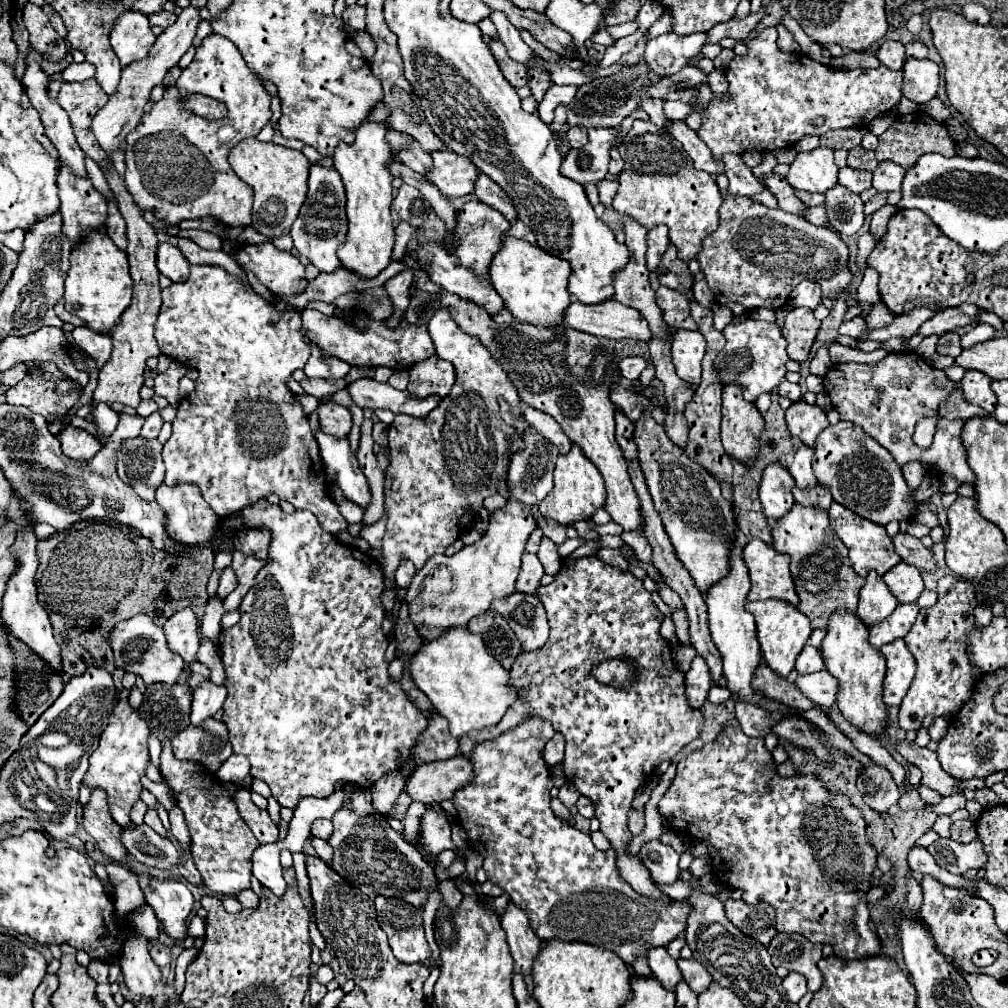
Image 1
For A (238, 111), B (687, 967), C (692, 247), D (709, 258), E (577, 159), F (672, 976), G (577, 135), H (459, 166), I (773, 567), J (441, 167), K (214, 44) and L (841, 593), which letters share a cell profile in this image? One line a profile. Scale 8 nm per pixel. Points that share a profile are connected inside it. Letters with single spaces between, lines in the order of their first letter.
A K
B
C
D
E
F
G
H J
I
L

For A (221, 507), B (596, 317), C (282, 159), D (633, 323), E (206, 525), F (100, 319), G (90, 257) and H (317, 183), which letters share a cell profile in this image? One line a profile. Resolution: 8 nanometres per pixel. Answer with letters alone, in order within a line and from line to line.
A
B D
C
E
F G
H

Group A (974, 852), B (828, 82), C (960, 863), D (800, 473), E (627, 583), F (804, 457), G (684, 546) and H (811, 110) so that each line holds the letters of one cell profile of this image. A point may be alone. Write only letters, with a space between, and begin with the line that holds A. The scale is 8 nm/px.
A C
B H
D F
E
G

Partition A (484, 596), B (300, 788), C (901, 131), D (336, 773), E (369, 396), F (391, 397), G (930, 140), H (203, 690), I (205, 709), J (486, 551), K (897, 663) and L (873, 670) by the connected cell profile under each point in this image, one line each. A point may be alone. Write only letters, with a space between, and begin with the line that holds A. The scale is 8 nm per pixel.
A J
B D
C G
E F
H I
K
L

